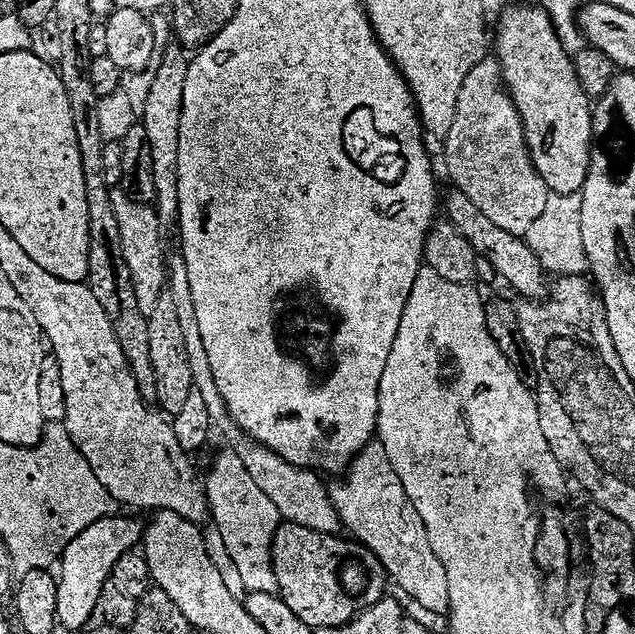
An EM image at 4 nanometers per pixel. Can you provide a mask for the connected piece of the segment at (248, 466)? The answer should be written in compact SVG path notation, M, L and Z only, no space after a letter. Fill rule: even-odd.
M172 250L166 256L166 291L172 296L174 310L178 310L178 322L182 329L182 338L186 345L186 359L190 361L190 374L192 387L202 394L206 402L206 414L210 414L213 429L228 439L231 455L239 460L244 472L254 478L258 490L274 502L281 521L298 526L306 526L310 530L330 532L341 531L340 516L332 505L331 499L326 495L326 488L320 485L321 477L315 471L300 468L297 464L286 462L277 452L257 443L251 436L241 432L240 427L233 422L228 407L224 404L222 394L214 382L214 374L210 370L210 358L206 358L206 346L202 346L202 333L198 331L198 318L194 318L194 308L188 308L188 294L190 292L190 278L186 278L186 262L184 255L178 250ZM317 476L317 477L316 477Z

